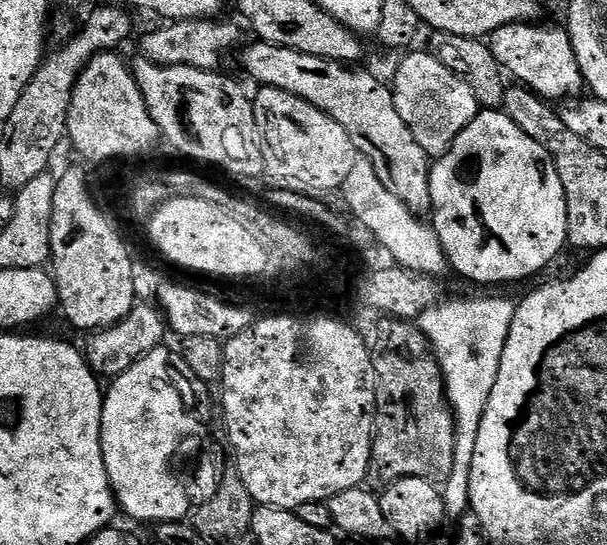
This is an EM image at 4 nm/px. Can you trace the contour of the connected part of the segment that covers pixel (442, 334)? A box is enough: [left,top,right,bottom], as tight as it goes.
[420,296,516,522]

